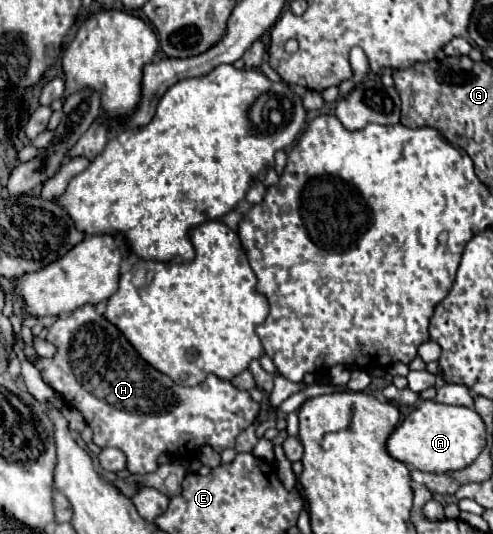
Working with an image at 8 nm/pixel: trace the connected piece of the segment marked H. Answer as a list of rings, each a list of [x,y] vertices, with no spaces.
[[[84,305],[70,315],[58,317],[56,323],[48,327],[46,341],[54,343],[58,351],[52,359],[40,359],[36,363],[42,379],[56,393],[60,393],[68,405],[76,407],[82,413],[82,417],[94,431],[94,443],[98,447],[116,447],[126,453],[128,471],[132,473],[156,471],[156,461],[162,453],[192,459],[198,455],[198,449],[202,445],[210,445],[216,451],[234,447],[236,437],[256,419],[256,413],[260,411],[260,405],[250,399],[248,391],[240,391],[228,381],[218,379],[216,375],[208,375],[206,381],[196,387],[176,385],[170,377],[148,365],[126,341],[126,337],[102,315],[98,315],[92,305]]]

